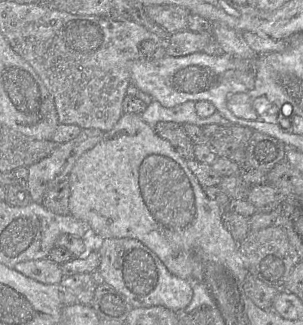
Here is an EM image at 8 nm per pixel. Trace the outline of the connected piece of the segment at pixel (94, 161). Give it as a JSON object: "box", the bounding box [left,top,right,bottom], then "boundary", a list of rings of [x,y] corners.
{"box":[68,113,249,285],"boundary":[[[123,113],[116,125],[104,133],[104,137],[100,142],[77,159],[68,175],[68,180],[71,188],[69,213],[76,219],[86,222],[101,238],[132,238],[140,241],[158,256],[171,274],[182,279],[197,279],[206,282],[204,280],[204,272],[207,266],[217,266],[218,272],[225,278],[240,285],[249,275],[238,252],[239,243],[233,239],[231,233],[223,225],[222,215],[225,208],[207,197],[196,176],[187,167],[186,160],[175,151],[167,140],[158,136],[154,128],[143,121],[140,115]]]}

